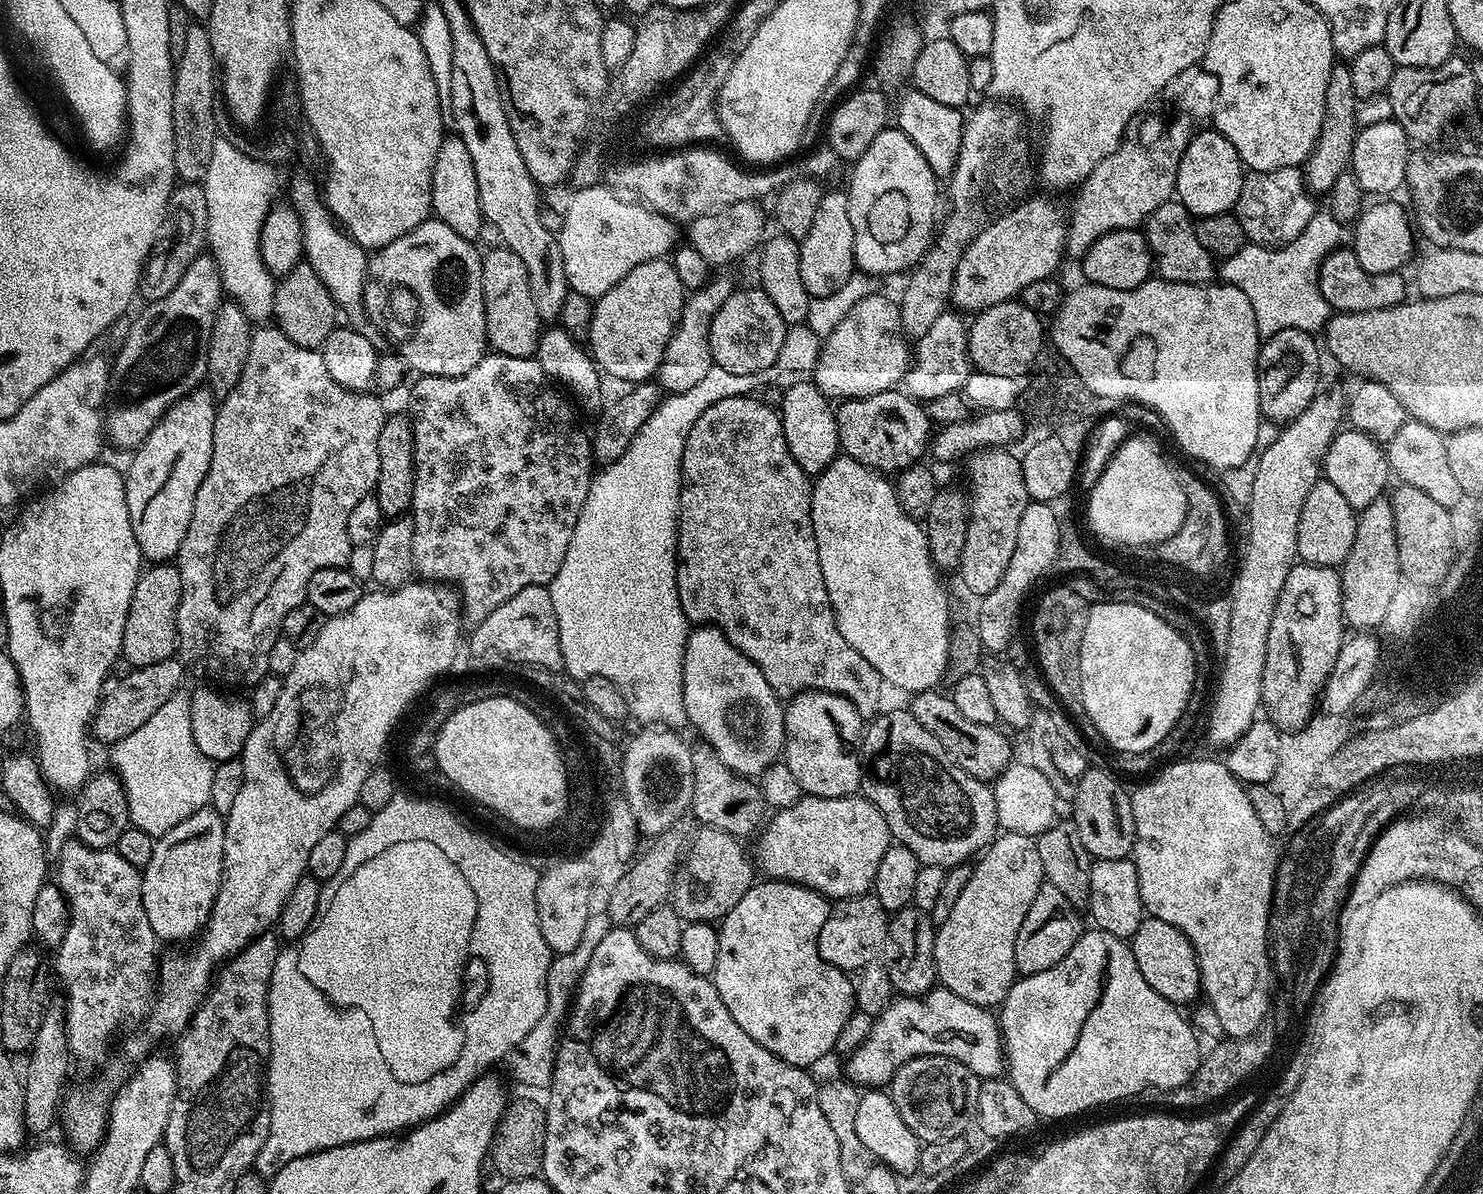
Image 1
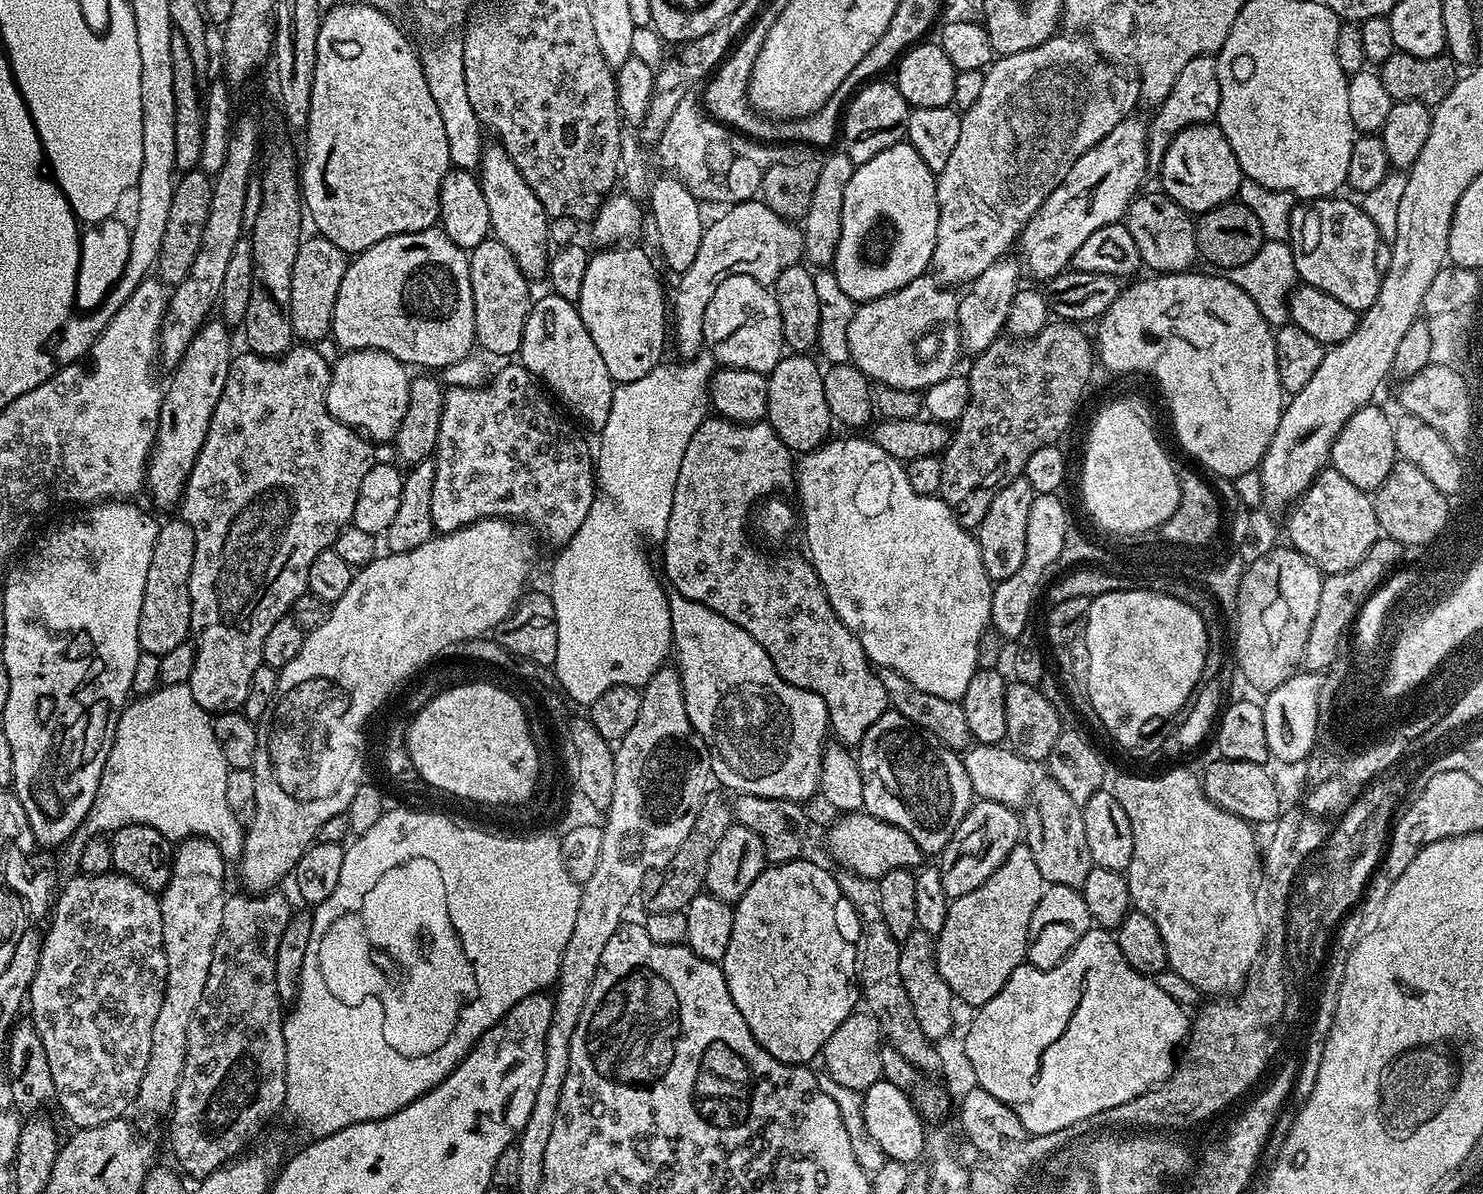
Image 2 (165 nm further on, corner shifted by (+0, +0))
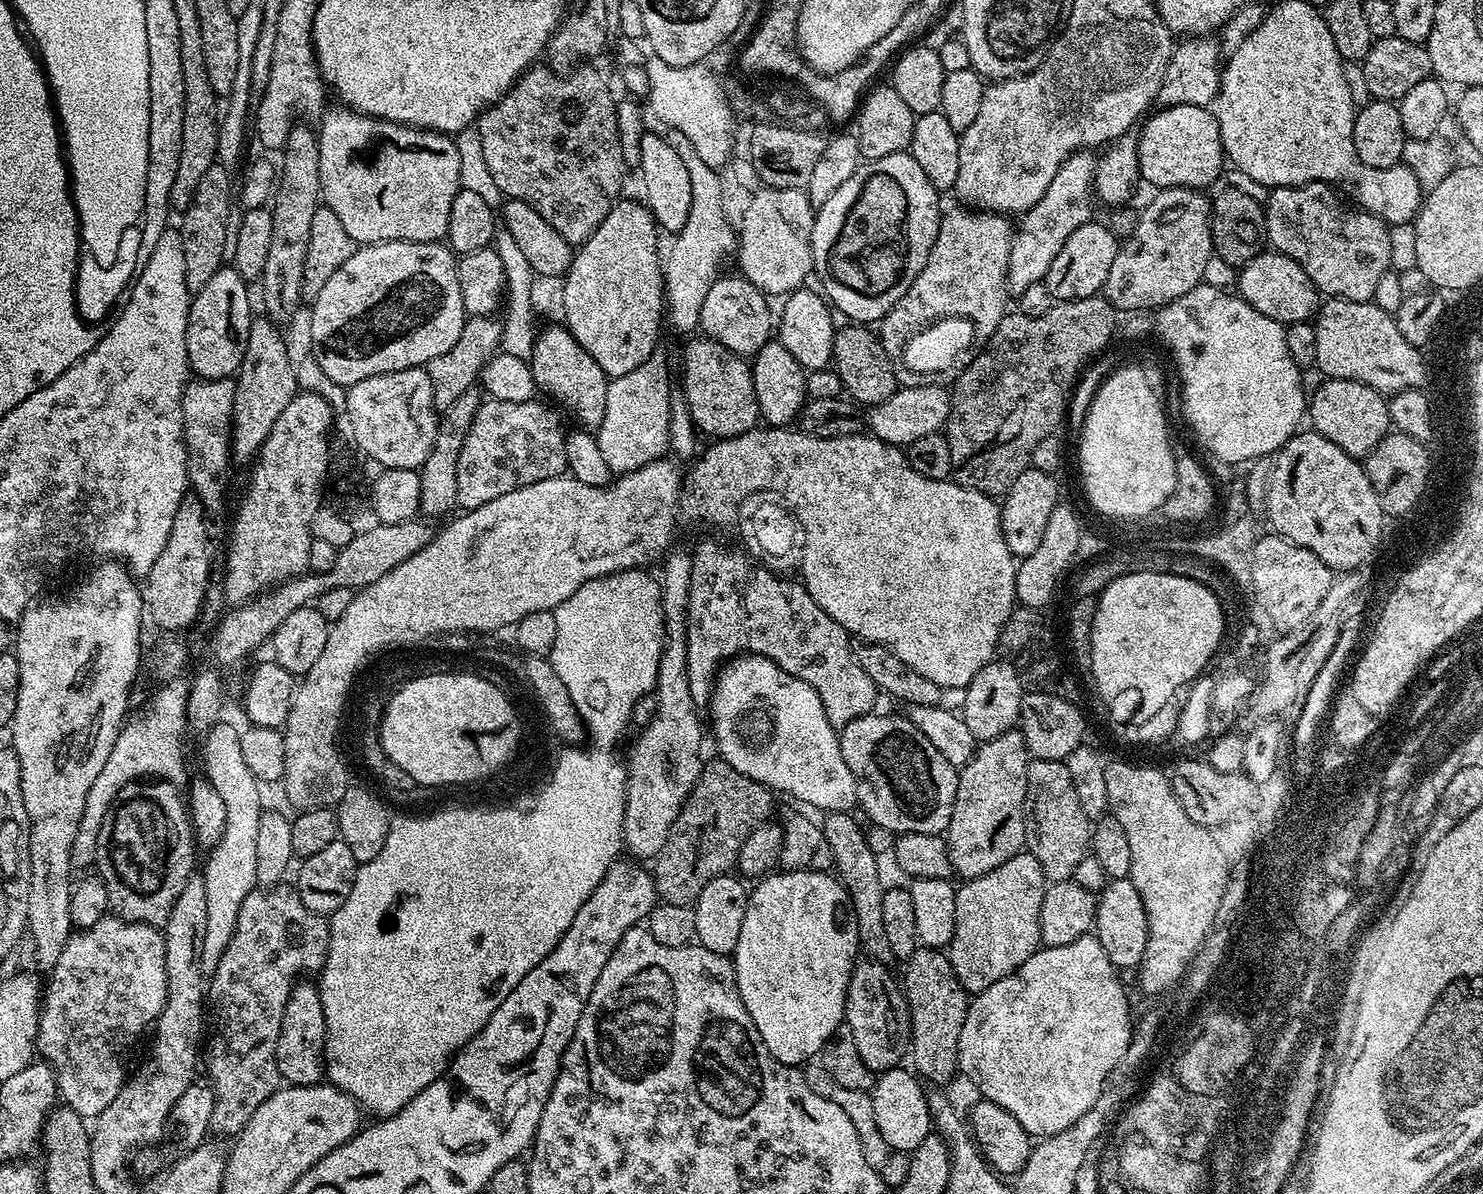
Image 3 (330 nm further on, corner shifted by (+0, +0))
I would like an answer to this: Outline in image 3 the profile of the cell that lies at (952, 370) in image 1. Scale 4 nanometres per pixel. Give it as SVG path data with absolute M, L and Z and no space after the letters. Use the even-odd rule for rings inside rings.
M1081 150L1068 156L1066 162L1054 174L1054 182L1046 186L1046 194L1034 202L1034 206L1019 217L1012 234L1010 246L1010 262L1008 263L1008 290L1013 297L1019 298L1026 286L1043 281L1046 270L1050 270L1050 262L1062 250L1066 238L1078 230L1078 226L1089 223L1093 219L1092 204L1094 193L1092 179L1096 173L1097 157L1091 151Z

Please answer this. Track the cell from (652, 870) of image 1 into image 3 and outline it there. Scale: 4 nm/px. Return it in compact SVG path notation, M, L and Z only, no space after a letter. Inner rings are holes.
M713 758L700 770L698 782L690 790L662 850L651 865L656 895L666 904L695 905L698 894L710 878L731 873L742 850L742 842L769 819L774 792L746 774L734 770L724 760Z

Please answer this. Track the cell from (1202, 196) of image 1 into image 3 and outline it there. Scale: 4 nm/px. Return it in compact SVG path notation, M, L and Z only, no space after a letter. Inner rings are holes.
M1169 104L1160 111L1164 112L1153 111L1143 121L1144 129L1142 124L1138 132L1136 149L1140 180L1143 183L1153 184L1153 189L1156 190L1207 189L1207 184L1212 184L1219 178L1220 167L1225 167L1226 164L1215 111L1208 106L1182 106L1181 104Z

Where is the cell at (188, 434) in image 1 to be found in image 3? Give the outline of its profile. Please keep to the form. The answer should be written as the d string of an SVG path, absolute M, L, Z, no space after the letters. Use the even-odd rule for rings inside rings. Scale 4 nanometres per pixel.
M222 266L210 278L210 282L192 297L188 325L186 326L186 354L189 369L202 380L226 380L235 377L246 354L246 338L250 338L250 326L254 319L252 300L248 297L249 281L238 274L235 266Z

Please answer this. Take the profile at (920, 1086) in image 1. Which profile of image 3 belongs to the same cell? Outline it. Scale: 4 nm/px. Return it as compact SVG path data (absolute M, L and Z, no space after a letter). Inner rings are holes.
M864 958L853 967L844 1018L846 1031L854 1038L854 1046L858 1046L862 1062L866 1062L872 1072L879 1074L901 1067L903 1060L900 1059L903 1056L905 1059L910 1052L912 1015L908 1013L908 1000L903 994L901 981L892 977L892 972L885 963Z

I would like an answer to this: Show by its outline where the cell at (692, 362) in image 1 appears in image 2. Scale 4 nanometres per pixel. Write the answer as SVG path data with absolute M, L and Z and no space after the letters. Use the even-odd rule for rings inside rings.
M744 200L727 211L705 227L694 263L690 270L679 273L676 294L670 298L670 324L676 327L676 352L688 356L684 358L696 358L699 352L705 351L702 318L714 290L718 290L718 282L726 282L734 274L774 282L782 270L801 263L804 254L803 231L793 221L774 214L763 200Z

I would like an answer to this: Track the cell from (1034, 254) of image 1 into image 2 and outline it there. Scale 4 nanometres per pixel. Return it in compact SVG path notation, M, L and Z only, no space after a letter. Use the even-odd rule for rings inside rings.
M1139 115L1126 117L1106 138L1102 138L1093 148L1086 150L1070 174L1038 206L1034 218L1022 231L1018 249L1028 259L1028 268L1036 280L1048 282L1059 272L1065 271L1072 263L1072 256L1102 226L1119 224L1132 205L1132 199L1145 187L1144 175L1150 171L1148 163L1149 125L1139 120Z

